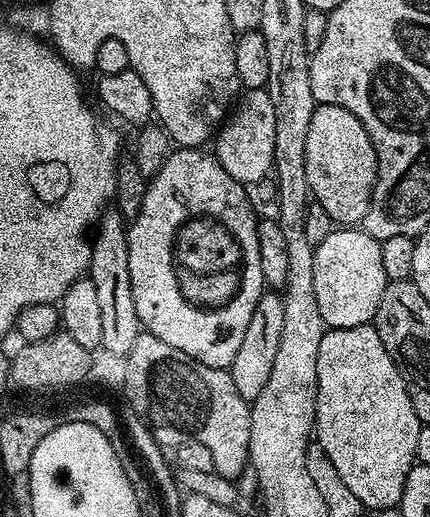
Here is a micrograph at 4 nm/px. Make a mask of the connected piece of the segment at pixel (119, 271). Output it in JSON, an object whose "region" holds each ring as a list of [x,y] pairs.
{"region":[[[118,209],[104,210],[93,228],[91,239],[91,266],[89,278],[97,288],[97,298],[101,309],[102,350],[109,354],[126,357],[137,341],[139,318],[137,305],[133,305],[133,285],[129,281],[129,245],[127,244],[128,220]]]}

